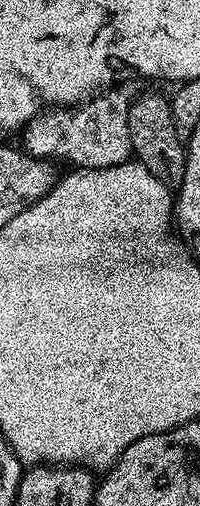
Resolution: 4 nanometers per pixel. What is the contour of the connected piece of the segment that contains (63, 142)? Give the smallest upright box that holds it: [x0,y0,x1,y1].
[23,83,139,169]

